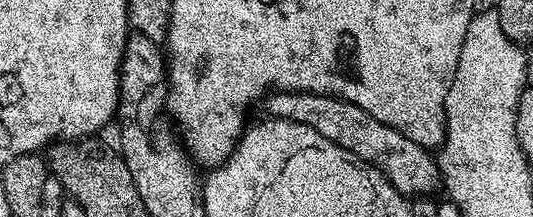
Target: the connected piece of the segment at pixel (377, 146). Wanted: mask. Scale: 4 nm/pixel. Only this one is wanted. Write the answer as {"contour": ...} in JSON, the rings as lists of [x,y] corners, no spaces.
{"contour":[[[282,91],[272,93],[263,100],[262,107],[274,119],[285,119],[291,123],[301,123],[335,143],[354,153],[363,161],[382,172],[387,179],[405,197],[432,197],[435,191],[441,190],[442,176],[437,160],[429,148],[414,145],[398,129],[390,129],[390,125],[382,125],[366,109],[354,105],[350,101],[340,99],[336,95],[318,95],[314,91]]]}

